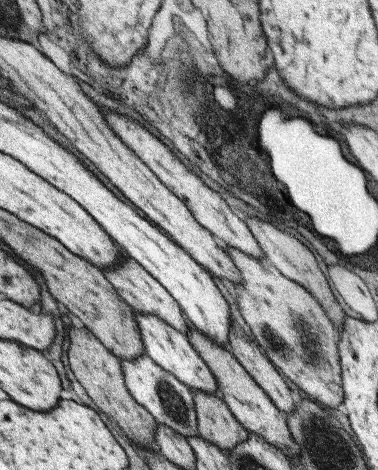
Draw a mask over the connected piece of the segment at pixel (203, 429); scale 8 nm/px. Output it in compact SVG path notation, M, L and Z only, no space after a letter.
M194 390L195 414L198 414L197 436L214 443L221 450L233 449L246 440L249 431L231 414L218 393Z

